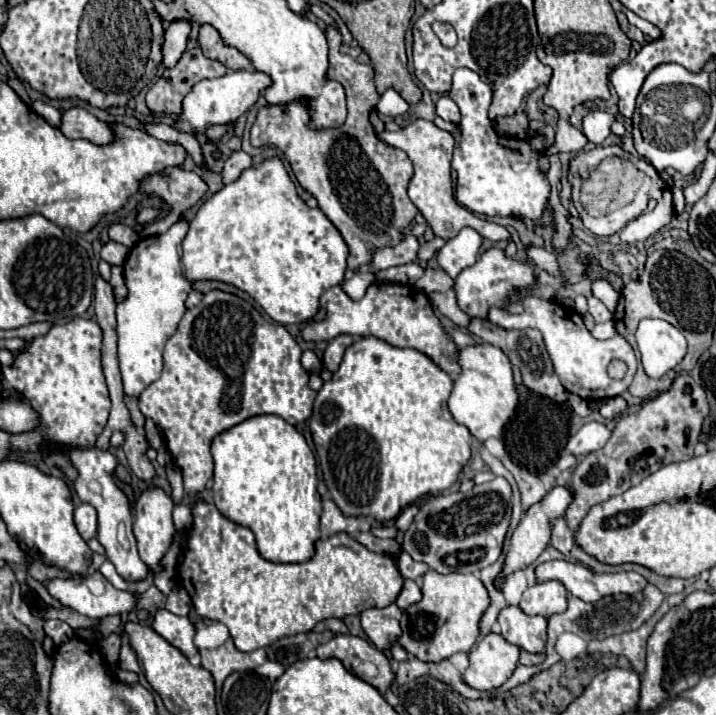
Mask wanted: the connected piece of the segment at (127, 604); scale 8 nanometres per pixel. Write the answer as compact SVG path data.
M98 572L84 577L82 582L76 578L54 578L48 582L48 592L60 604L94 620L114 614L128 614L136 606L134 594L114 588Z

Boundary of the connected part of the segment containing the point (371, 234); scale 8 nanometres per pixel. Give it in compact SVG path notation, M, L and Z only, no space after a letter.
M336 26L326 28L326 40L328 40L328 46L330 46L328 78L338 80L346 88L348 120L340 128L312 130L310 128L310 108L304 100L294 100L294 102L282 104L282 106L268 104L268 106L260 108L258 114L256 114L256 120L254 120L252 130L250 130L250 144L254 148L268 144L268 146L278 148L284 154L284 158L290 162L300 186L304 190L308 190L318 200L320 210L328 216L328 220L338 228L338 232L346 240L346 244L350 248L348 268L356 270L356 268L362 268L362 266L368 264L368 260L370 260L370 256L376 248L398 244L404 238L402 230L412 224L414 216L418 214L418 208L410 202L410 198L406 194L408 182L412 178L412 162L408 160L406 152L402 152L398 148L390 148L388 144L384 144L376 136L374 128L368 122L368 112L380 100L380 94L374 88L372 66L360 64L358 60L350 58L348 54L340 54L340 36L342 34Z

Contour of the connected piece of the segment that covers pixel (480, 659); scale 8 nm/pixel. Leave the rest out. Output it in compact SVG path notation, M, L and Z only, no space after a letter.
M488 634L472 648L470 666L462 680L480 692L500 688L518 666L518 654L518 646L506 642L500 634Z

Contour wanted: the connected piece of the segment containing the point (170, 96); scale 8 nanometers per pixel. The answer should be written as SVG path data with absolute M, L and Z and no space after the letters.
M200 48L186 50L174 68L164 70L158 82L148 90L146 104L152 112L172 112L180 114L182 98L192 90L192 86L204 78L224 76L224 64L210 60Z

